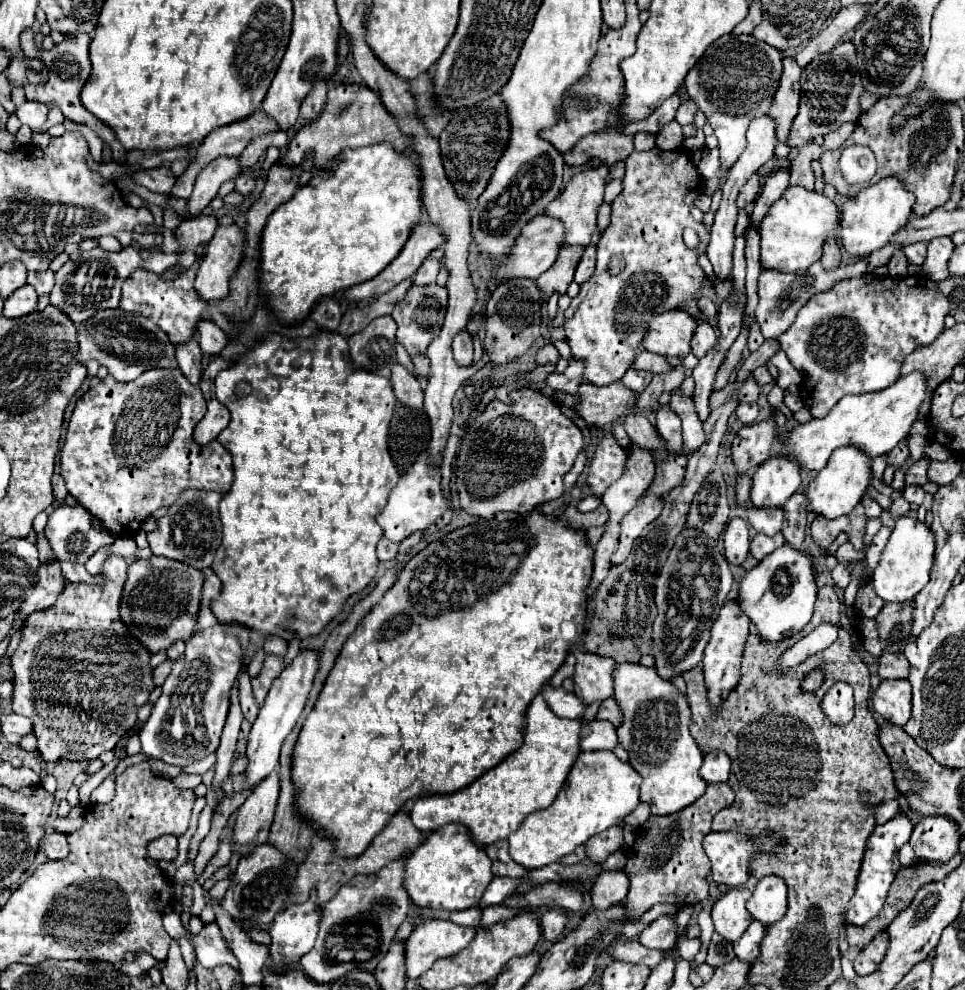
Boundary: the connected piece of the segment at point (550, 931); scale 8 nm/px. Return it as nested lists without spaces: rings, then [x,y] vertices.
[[[549,909],[549,911],[541,917],[541,929],[543,929],[545,939],[555,941],[555,939],[563,933],[565,923],[567,923],[567,917],[563,915],[563,911],[559,911],[559,909]]]

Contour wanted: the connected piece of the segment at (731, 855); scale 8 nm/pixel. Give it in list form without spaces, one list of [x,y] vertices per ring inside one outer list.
[[[737,829],[733,831],[711,831],[705,841],[703,847],[711,859],[711,875],[715,883],[725,883],[729,887],[739,887],[743,885],[749,877],[751,877],[751,863],[755,861],[755,857],[759,857],[761,853],[775,853],[779,849],[785,847],[785,839],[781,833],[777,831],[767,831],[767,833],[759,833],[759,835],[745,835]]]

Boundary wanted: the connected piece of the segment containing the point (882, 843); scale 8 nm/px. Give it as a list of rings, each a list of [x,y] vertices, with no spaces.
[[[897,811],[897,815],[891,821],[875,827],[875,831],[871,833],[871,837],[867,839],[867,849],[865,849],[863,865],[861,865],[861,871],[859,871],[859,877],[857,877],[855,895],[851,897],[851,901],[847,905],[847,911],[845,911],[845,915],[847,915],[845,921],[847,923],[865,925],[869,919],[873,919],[873,917],[879,915],[879,911],[883,909],[887,891],[889,891],[889,887],[891,887],[897,871],[901,869],[899,849],[909,843],[911,831],[913,831],[913,823],[911,823],[911,819],[903,811]]]

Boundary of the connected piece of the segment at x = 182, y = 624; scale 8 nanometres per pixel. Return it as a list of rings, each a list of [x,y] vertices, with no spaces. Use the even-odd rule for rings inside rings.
[[[151,557],[139,559],[129,565],[127,585],[123,591],[123,609],[121,617],[127,621],[127,627],[147,649],[153,653],[161,649],[169,649],[177,639],[187,641],[197,625],[201,593],[203,593],[205,575],[181,561],[167,557]]]

